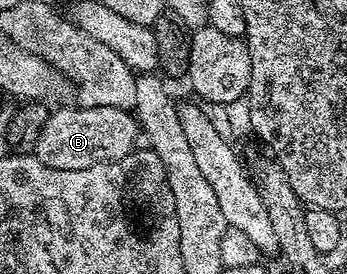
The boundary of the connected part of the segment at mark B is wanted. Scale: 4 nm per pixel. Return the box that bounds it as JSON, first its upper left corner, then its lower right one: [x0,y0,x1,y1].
[37,106,139,170]

